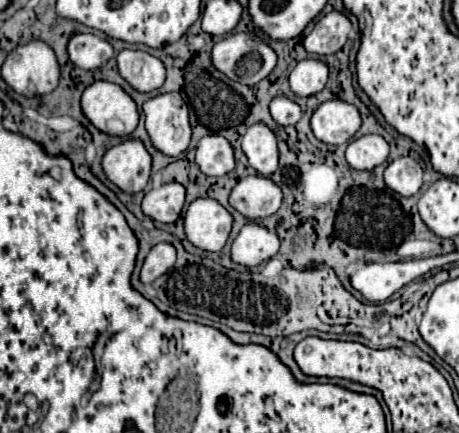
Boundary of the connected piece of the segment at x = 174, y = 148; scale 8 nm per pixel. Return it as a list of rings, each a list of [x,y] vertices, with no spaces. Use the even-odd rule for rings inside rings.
[[[163,93],[143,103],[145,129],[151,145],[169,155],[179,157],[189,147],[189,107],[177,93]]]

